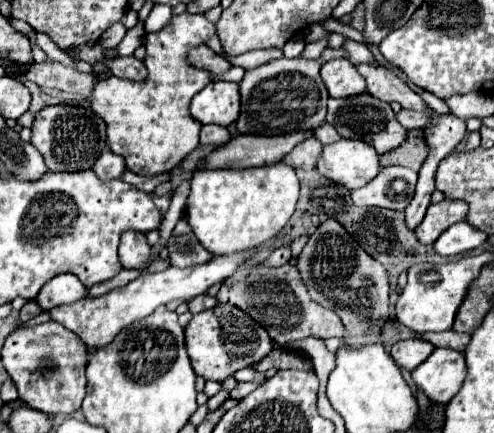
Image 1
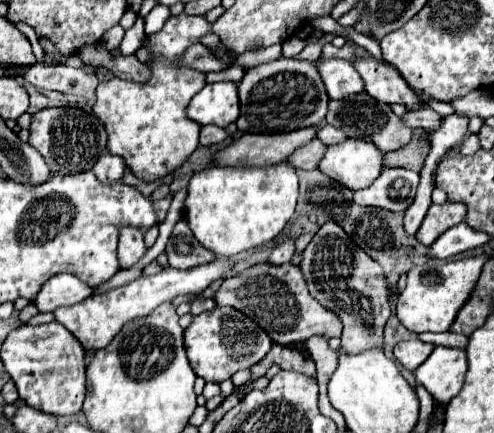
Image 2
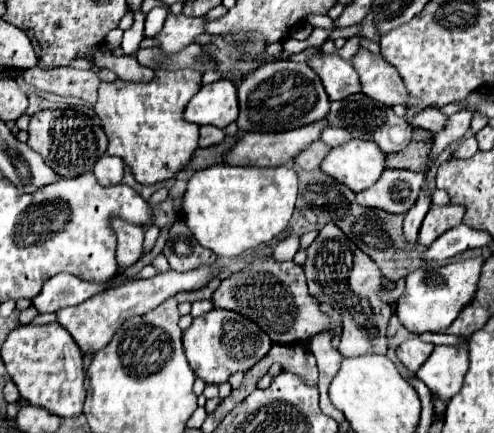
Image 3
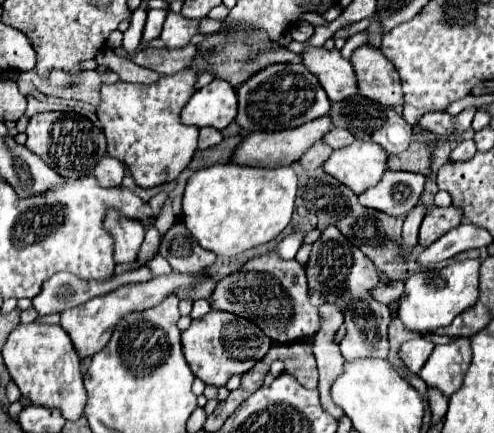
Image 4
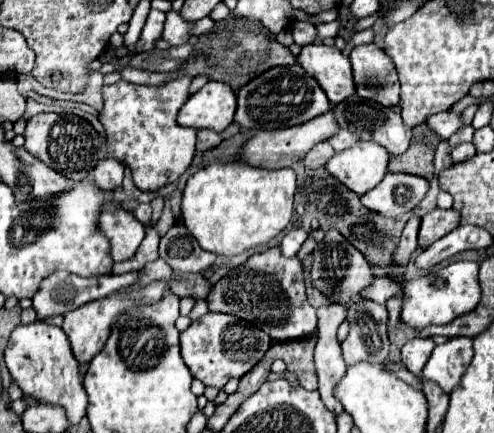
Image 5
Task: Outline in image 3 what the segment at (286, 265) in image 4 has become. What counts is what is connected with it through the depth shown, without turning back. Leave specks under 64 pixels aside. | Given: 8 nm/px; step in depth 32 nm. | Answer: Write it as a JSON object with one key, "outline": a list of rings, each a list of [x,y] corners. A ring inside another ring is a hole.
{"outline":[[[272,258],[256,260],[248,264],[242,272],[222,280],[212,296],[212,302],[216,308],[236,310],[242,316],[248,316],[252,322],[264,328],[264,332],[268,332],[268,336],[276,344],[306,342],[308,338],[324,330],[332,332],[332,336],[340,334],[340,326],[330,326],[332,318],[322,312],[320,304],[316,304],[308,294],[304,270],[294,262],[276,264]]]}

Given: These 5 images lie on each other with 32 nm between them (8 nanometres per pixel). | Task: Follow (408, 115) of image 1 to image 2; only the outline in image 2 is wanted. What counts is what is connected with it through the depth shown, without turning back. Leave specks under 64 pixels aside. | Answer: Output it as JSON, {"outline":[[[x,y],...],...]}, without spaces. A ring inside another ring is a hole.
{"outline":[[[422,108],[422,110],[408,110],[400,116],[400,120],[408,126],[408,128],[424,128],[424,130],[432,130],[438,128],[442,116],[436,114],[432,108]]]}

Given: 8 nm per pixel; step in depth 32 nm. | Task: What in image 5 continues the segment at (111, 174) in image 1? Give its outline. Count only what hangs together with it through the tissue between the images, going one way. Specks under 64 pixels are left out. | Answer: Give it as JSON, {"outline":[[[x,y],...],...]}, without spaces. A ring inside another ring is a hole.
{"outline":[[[104,158],[94,168],[94,182],[104,190],[120,188],[122,178],[124,178],[124,166],[114,158]]]}

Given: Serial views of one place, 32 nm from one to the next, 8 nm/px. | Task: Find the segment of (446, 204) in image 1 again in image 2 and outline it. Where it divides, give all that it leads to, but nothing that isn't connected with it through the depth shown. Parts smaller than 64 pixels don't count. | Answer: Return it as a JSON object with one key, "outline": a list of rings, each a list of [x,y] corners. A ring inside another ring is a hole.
{"outline":[[[444,202],[444,204],[432,204],[428,208],[428,214],[424,222],[420,224],[416,238],[430,246],[442,232],[446,232],[450,226],[462,222],[466,216],[466,206],[462,202]]]}

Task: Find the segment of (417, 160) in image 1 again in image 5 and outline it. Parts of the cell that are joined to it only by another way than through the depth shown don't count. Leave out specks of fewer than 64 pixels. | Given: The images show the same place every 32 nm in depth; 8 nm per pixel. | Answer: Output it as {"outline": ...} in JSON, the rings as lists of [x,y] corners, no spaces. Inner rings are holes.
{"outline":[[[428,132],[412,140],[410,148],[400,156],[390,156],[388,170],[390,172],[408,172],[408,174],[420,174],[424,178],[432,178],[432,160],[436,144],[440,142],[440,136]]]}

